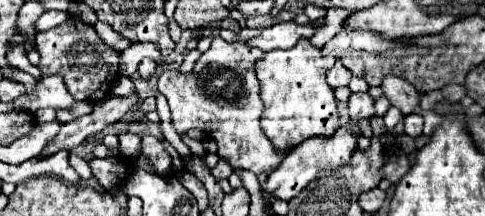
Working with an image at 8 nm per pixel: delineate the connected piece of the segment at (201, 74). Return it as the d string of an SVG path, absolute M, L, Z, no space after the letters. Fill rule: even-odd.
M214 37L212 45L216 47L202 53L202 59L192 73L182 75L180 71L164 71L158 79L158 91L168 99L172 111L172 125L178 133L186 133L190 127L204 129L216 141L218 157L228 161L232 169L268 175L278 167L286 153L276 153L260 129L264 107L254 65L264 53L246 43L226 43L220 37Z

